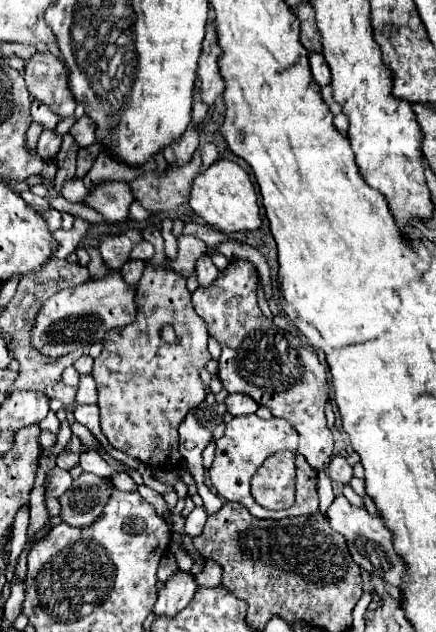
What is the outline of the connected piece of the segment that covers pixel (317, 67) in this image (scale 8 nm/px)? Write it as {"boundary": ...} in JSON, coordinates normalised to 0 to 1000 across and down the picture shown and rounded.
{"boundary":[[[711,84],[711,106],[716,106],[716,122],[734,138],[748,138],[757,131],[757,109],[752,100],[743,97],[739,84]]]}

